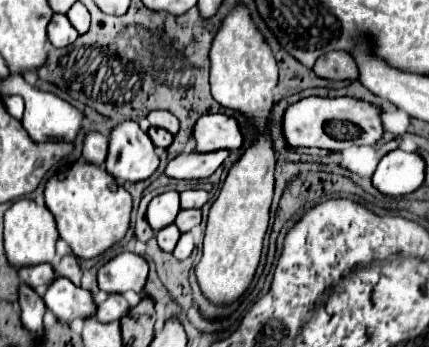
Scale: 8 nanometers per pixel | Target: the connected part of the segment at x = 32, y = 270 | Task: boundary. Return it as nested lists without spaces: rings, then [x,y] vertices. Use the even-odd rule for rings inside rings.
[[[40,264],[40,266],[28,266],[28,268],[20,268],[18,276],[24,284],[38,288],[38,286],[50,286],[56,280],[56,274],[52,270],[50,264]]]

